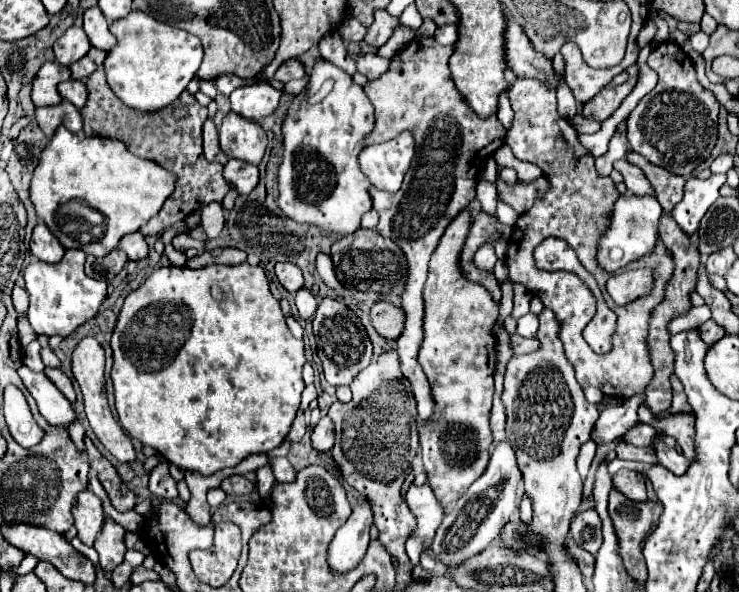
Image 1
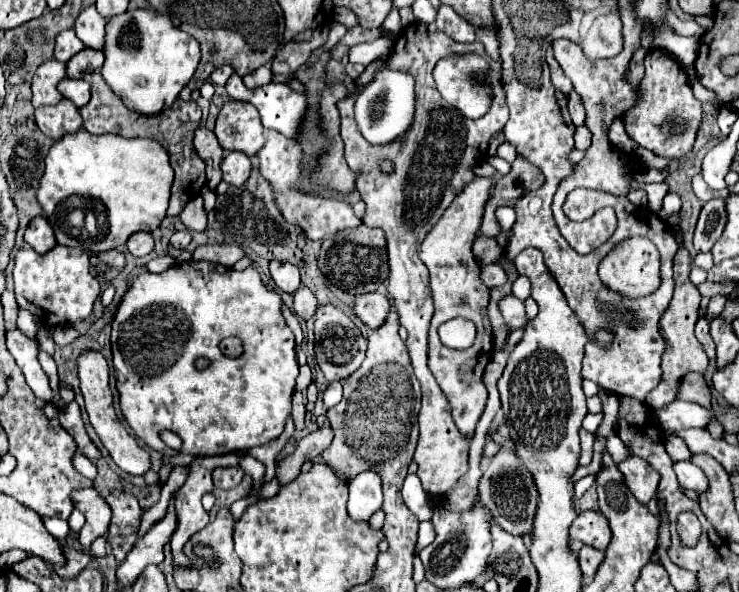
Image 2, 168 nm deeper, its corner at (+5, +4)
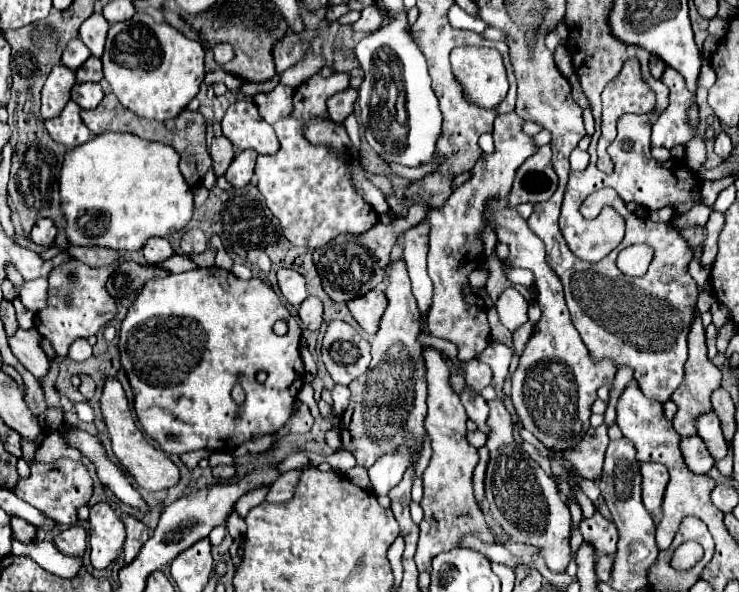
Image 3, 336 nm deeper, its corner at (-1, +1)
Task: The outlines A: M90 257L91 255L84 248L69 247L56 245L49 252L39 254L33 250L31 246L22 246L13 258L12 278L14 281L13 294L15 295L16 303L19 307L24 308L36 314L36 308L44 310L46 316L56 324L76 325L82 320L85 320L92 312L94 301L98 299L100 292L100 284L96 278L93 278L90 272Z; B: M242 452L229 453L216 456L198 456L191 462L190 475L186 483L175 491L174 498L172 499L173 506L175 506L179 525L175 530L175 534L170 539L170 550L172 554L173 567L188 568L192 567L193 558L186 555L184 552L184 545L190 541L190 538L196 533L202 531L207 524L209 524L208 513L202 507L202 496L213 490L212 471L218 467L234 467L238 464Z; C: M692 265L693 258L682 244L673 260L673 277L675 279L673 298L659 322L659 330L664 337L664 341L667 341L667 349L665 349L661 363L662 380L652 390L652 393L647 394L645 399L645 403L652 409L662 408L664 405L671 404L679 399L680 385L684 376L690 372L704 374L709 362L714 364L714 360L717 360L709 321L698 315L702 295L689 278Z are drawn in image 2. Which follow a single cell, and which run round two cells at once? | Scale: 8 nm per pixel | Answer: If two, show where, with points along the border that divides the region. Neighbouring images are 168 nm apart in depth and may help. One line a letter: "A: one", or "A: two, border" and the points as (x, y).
A: one
B: one
C: two, border (699, 317), (694, 327), (694, 335), (709, 361)

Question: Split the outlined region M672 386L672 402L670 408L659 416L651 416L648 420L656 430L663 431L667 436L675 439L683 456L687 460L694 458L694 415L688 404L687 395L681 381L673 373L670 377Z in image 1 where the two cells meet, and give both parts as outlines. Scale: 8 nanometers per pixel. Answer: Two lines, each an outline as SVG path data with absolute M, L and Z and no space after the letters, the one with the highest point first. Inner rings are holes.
M673 373L670 377L670 384L672 386L672 402L670 408L662 412L660 417L671 416L673 414L678 414L678 412L686 412L692 414L692 408L688 404L687 395L684 392L684 387L681 381L677 378L676 374Z
M678 412L671 416L651 416L651 418L653 420L649 419L649 424L675 439L677 449L682 451L687 460L694 458L694 415Z

